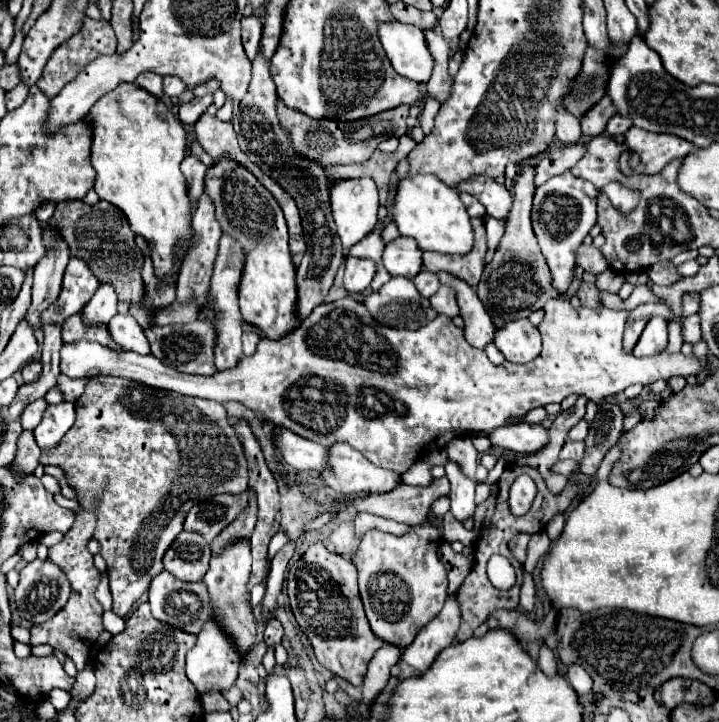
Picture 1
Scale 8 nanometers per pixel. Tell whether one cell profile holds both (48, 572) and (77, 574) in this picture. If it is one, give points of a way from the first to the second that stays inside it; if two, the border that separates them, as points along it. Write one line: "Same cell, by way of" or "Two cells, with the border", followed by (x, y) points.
Two cells, with the border (33, 625), (44, 624), (44, 622), (53, 618), (64, 608), (71, 596), (68, 577), (65, 577), (62, 569), (55, 562), (48, 559)

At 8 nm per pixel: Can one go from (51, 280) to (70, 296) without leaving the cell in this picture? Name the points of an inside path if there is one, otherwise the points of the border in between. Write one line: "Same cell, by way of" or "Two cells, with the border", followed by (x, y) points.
Two cells, with the border (42, 326), (42, 312), (47, 310), (58, 299), (62, 291), (64, 272), (71, 257)

